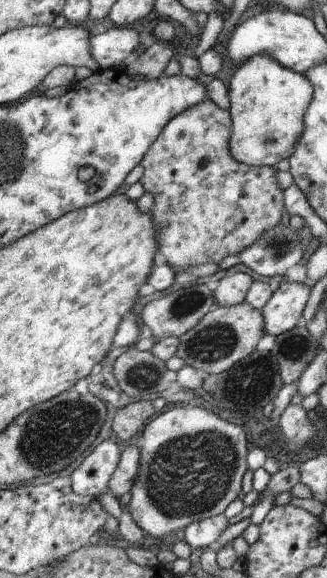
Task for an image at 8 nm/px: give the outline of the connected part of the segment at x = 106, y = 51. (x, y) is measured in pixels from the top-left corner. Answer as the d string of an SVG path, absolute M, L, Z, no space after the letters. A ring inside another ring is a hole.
M112 27L107 32L92 36L92 58L99 64L101 69L120 68L119 64L128 64L134 57L133 52L137 50L137 46L141 42L145 42L145 38L141 37L141 33L133 28Z

